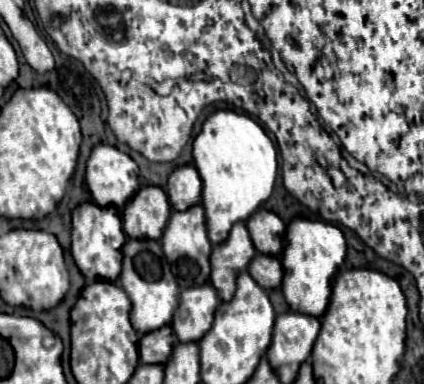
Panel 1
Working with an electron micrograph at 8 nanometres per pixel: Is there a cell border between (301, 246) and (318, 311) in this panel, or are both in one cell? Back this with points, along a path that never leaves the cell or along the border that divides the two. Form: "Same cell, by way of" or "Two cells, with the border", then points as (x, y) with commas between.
Same cell, by way of (304, 280), (318, 291)

